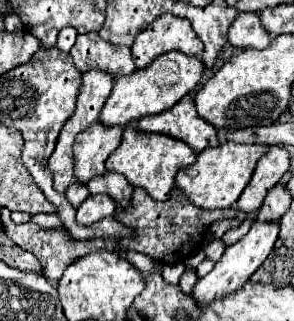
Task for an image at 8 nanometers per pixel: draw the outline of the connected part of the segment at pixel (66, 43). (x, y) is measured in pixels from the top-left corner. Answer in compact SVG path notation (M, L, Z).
M71 26L69 28L63 28L59 32L59 38L57 38L57 48L69 52L73 48L73 44L75 44L75 36L77 36L77 30L75 28L71 28Z

